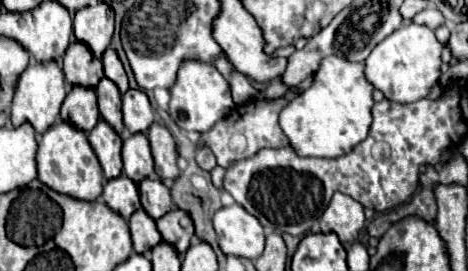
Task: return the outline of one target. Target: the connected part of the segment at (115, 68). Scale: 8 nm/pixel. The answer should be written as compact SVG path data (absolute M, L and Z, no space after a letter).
M109 46L107 52L101 56L101 60L103 60L105 76L111 78L111 80L119 86L121 92L127 92L127 88L129 88L129 84L127 84L127 74L125 74L125 68L123 68L123 64L121 64L117 52Z

